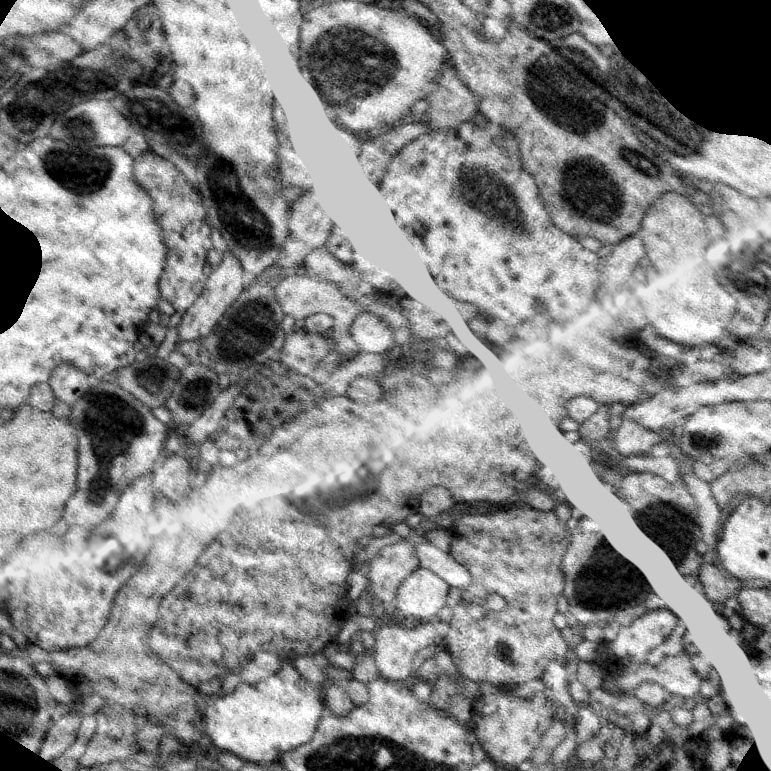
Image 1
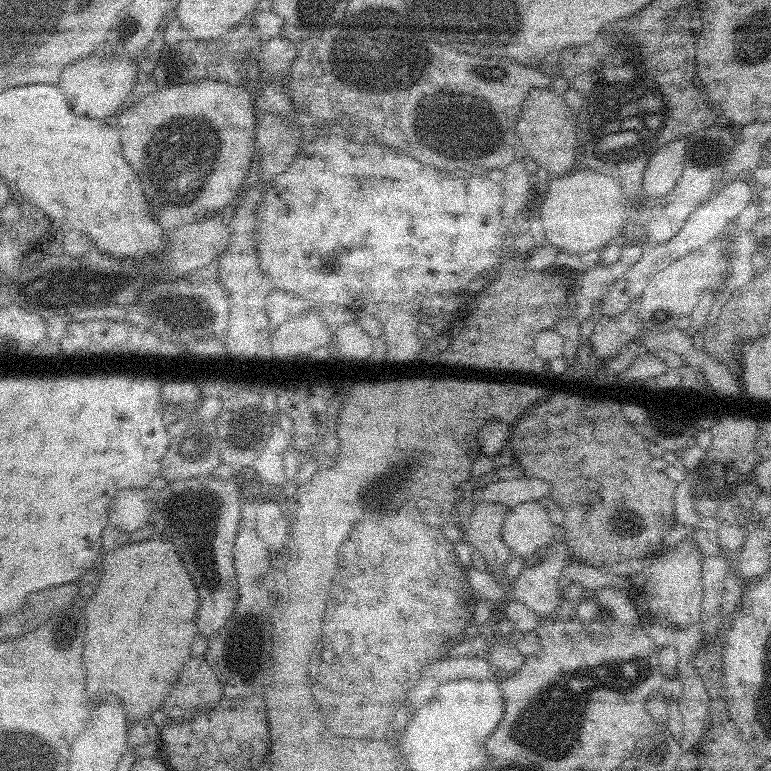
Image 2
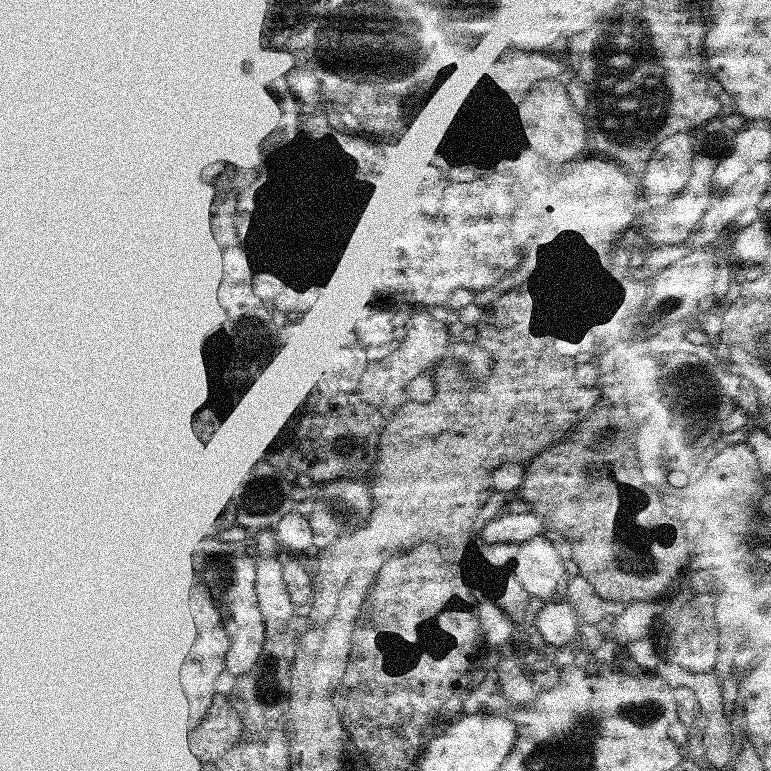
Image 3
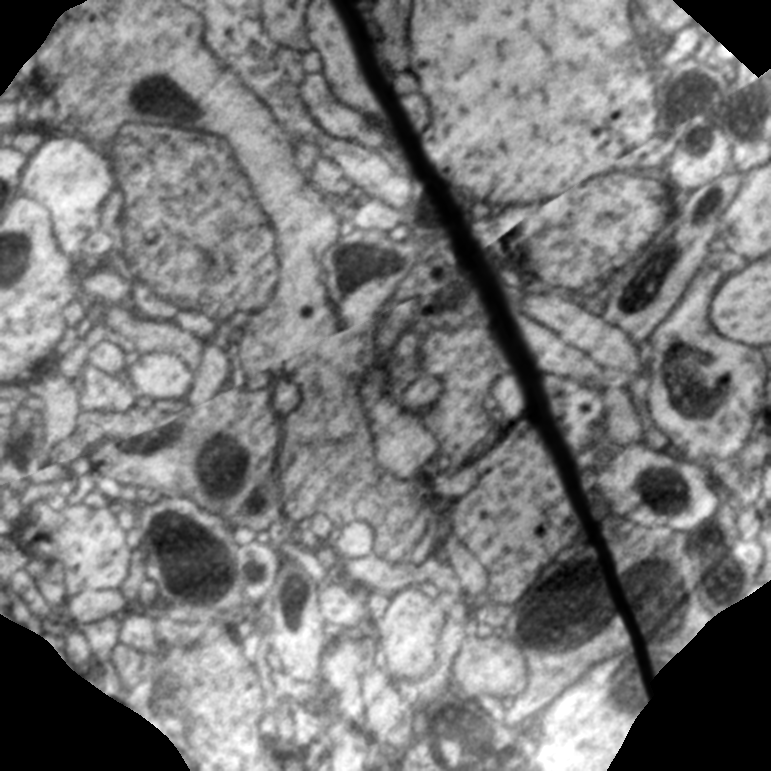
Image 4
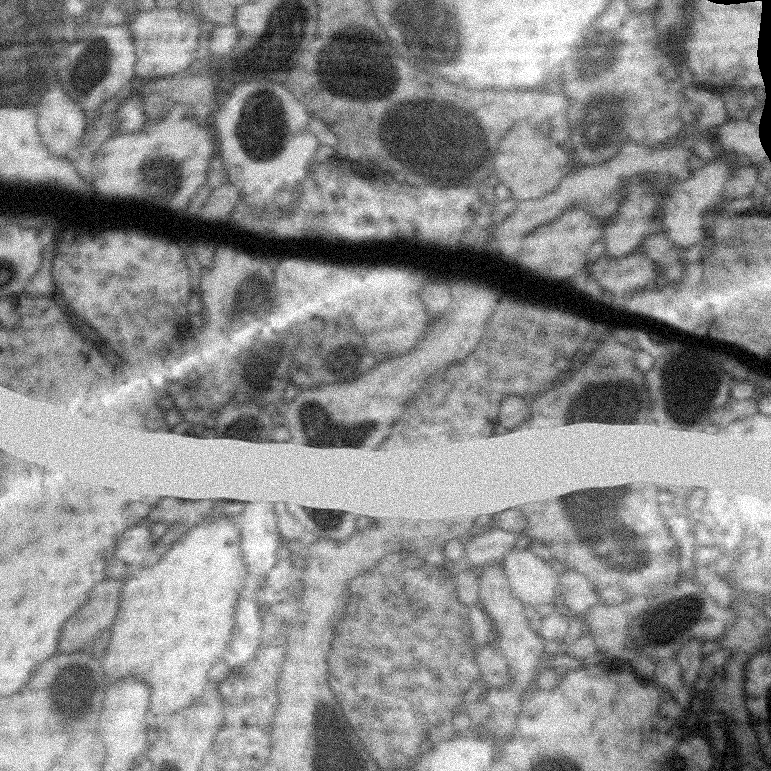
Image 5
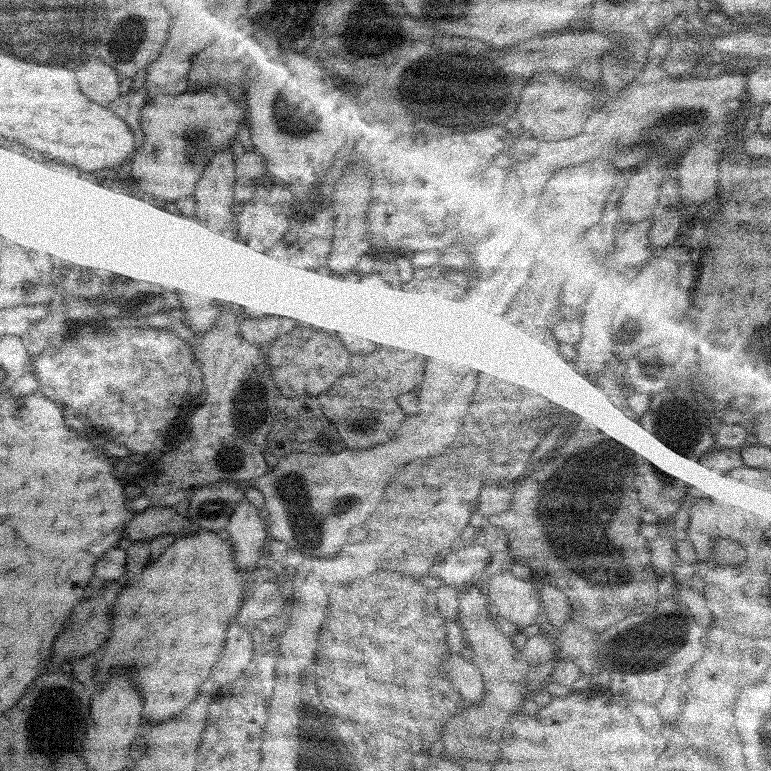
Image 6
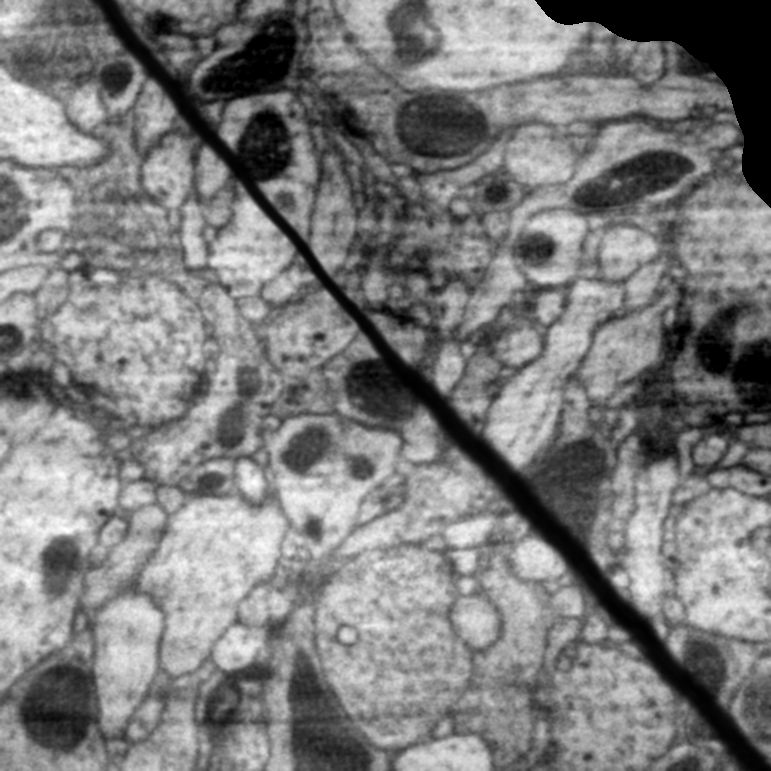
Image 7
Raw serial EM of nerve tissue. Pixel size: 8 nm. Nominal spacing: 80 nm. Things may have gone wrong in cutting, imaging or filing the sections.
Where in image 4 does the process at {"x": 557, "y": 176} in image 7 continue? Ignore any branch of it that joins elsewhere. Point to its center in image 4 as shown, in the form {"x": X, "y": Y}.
{"x": 492, "y": 666}

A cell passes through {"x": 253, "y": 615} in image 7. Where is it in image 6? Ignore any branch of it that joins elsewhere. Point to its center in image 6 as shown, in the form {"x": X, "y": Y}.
{"x": 264, "y": 600}

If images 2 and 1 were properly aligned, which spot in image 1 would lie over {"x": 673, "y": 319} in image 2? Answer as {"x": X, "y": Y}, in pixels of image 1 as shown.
{"x": 700, "y": 452}

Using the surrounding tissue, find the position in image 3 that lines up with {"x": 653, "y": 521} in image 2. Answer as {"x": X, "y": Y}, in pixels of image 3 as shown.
{"x": 669, "y": 562}

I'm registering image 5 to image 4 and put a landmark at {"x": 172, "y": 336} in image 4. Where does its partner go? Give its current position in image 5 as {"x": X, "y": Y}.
{"x": 495, "y": 592}

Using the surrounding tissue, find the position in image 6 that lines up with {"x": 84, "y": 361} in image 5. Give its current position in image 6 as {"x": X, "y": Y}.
{"x": 82, "y": 442}

